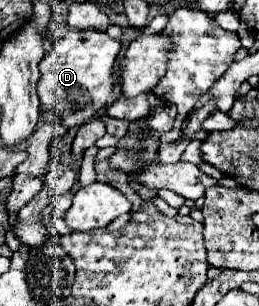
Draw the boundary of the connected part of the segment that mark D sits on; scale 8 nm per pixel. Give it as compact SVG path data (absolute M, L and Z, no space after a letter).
M69 30L55 42L53 50L41 60L41 78L37 92L41 98L41 114L47 122L61 122L67 128L81 126L107 108L115 86L115 60L121 52L121 42L107 36L103 30Z

